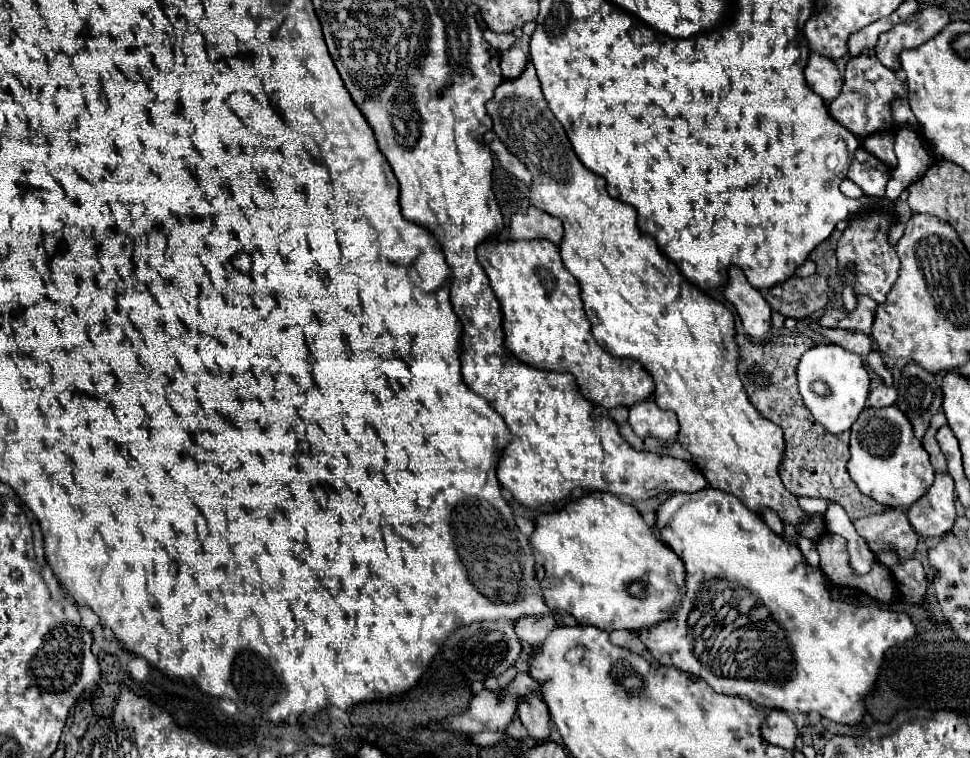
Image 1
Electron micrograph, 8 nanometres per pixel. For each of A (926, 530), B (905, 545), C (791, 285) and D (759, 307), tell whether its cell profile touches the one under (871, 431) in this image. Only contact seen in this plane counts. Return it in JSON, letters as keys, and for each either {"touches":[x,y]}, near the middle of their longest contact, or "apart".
{"A":{"touches":[925,492]},"B":{"touches":[899,508]},"C":"apart","D":"apart"}

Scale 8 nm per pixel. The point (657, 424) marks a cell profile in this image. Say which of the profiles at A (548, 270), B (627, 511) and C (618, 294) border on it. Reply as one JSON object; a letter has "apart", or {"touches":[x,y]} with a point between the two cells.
{"A":{"touches":[640,401]},"B":"apart","C":{"touches":[669,410]}}

